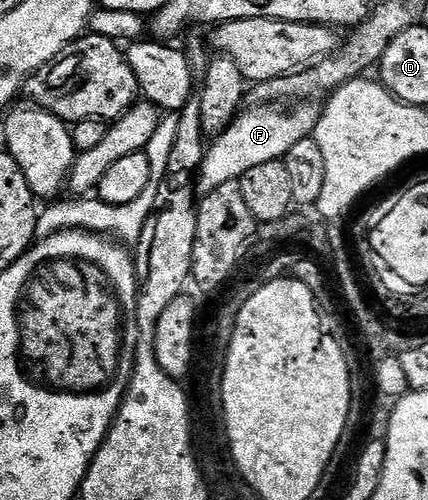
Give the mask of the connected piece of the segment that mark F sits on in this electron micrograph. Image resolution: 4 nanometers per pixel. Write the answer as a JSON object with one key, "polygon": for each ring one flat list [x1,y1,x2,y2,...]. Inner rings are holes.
{"polygon":[[299,100,290,107,287,115,283,115,278,105,252,106,244,109,232,122,231,127,214,139,206,147,203,165,197,173,197,190,200,195,213,192,213,188,221,188,221,184,229,184,245,176,249,168,257,168,257,164,269,164,284,158,293,148,293,144,312,137,317,128,320,103,315,100]]}

